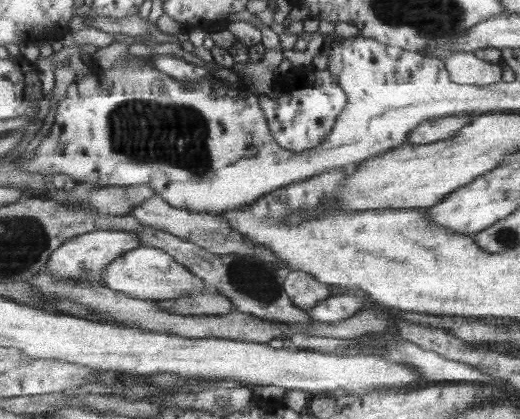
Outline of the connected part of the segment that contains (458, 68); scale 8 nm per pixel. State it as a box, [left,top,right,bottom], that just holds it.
[446,52,503,86]

